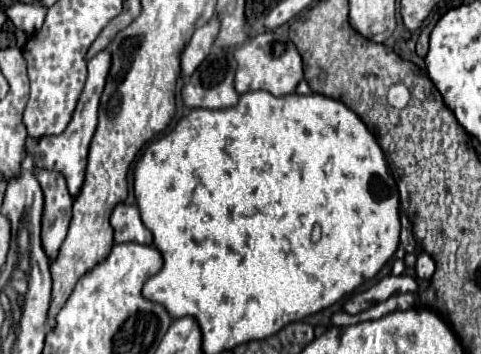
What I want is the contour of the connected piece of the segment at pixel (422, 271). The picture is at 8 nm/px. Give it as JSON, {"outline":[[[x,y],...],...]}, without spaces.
{"outline":[[[420,251],[416,259],[416,275],[420,279],[430,279],[434,275],[434,259],[424,251]]]}

